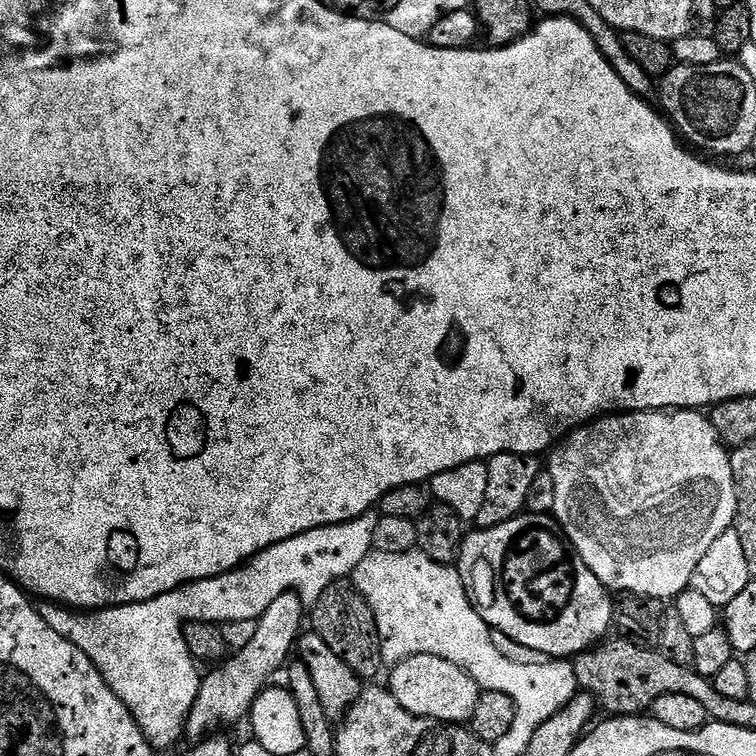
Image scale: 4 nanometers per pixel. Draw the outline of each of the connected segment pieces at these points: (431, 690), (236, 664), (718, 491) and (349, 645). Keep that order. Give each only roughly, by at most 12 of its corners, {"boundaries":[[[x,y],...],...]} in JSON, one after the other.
{"boundaries":[[[410,654],[391,672],[402,710],[463,725],[482,689],[464,668]],[[297,592],[255,621],[237,656],[201,679],[186,736],[251,713],[306,624]],[[703,411],[551,449],[551,515],[613,593],[671,601],[736,523]],[[355,583],[310,608],[322,642],[362,678],[384,664],[380,631]]]}

